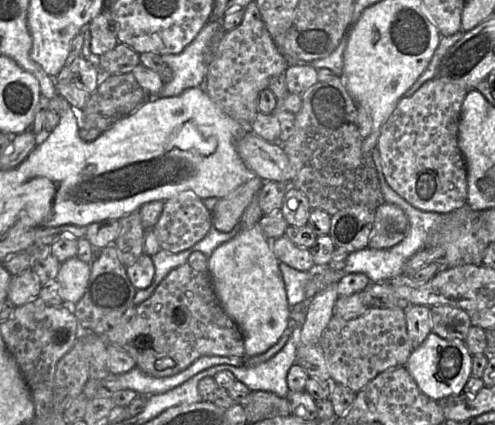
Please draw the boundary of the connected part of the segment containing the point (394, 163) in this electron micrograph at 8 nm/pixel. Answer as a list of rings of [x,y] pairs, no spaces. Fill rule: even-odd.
[[[442,77],[426,81],[414,94],[403,96],[382,125],[376,149],[381,157],[387,184],[415,208],[436,213],[450,213],[467,203],[467,170],[458,145],[462,104],[470,89]]]

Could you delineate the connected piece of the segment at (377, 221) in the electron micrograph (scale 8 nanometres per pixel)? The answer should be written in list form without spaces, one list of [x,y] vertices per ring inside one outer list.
[[[384,202],[375,211],[369,247],[389,249],[399,244],[409,232],[409,220],[403,210]]]

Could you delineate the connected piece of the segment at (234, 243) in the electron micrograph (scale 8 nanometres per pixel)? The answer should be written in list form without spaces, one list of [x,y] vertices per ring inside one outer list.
[[[258,222],[233,239],[218,246],[208,257],[208,273],[224,311],[240,328],[246,357],[257,356],[271,348],[289,324],[291,307],[279,269],[280,261]]]

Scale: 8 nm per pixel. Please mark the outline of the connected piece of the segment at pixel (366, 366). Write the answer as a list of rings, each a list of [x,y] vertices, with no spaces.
[[[370,308],[363,315],[351,319],[333,315],[320,340],[330,383],[359,392],[378,374],[404,366],[414,348],[407,333],[405,310],[401,308]]]

